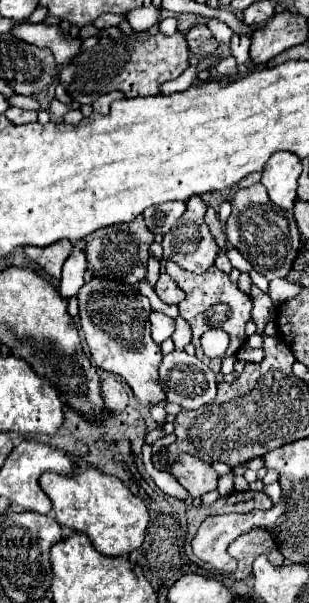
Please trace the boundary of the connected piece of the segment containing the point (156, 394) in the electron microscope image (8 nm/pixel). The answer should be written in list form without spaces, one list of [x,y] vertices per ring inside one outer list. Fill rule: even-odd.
[[[91,274],[81,286],[79,294],[79,318],[85,340],[89,344],[91,360],[97,368],[119,374],[131,386],[141,404],[151,406],[165,400],[165,392],[159,386],[157,368],[161,364],[161,348],[153,342],[149,332],[151,304],[147,296],[141,296],[125,282]]]

